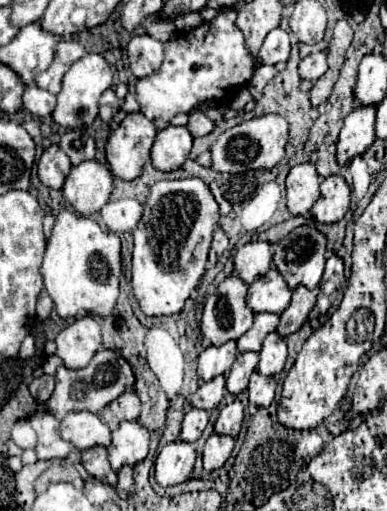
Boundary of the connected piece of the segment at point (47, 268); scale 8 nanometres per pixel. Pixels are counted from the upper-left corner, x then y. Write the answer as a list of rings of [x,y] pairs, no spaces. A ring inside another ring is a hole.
[[[61,209],[55,219],[53,233],[47,241],[47,251],[41,263],[43,283],[55,303],[59,317],[81,315],[111,315],[119,297],[121,275],[121,239],[117,233],[103,231],[93,219],[75,211]]]

